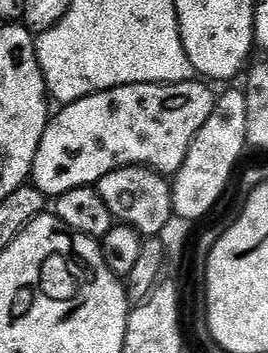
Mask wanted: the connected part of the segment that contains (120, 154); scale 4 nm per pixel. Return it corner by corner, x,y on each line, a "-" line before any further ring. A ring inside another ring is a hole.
198,79
186,80
180,84
122,84
116,88
110,88
104,92
98,92
92,96
81,98
72,104
62,105
58,109
59,113
52,115
47,122
47,128
43,132
41,142
37,146
37,154
33,158
33,166
31,167
30,183
35,185
37,190
41,190
43,195
48,198
54,198
65,194
65,190
73,190
74,188
86,188
88,186
98,185
101,178
105,178
105,174
109,174
115,168
123,168
126,166
142,166
145,168
153,168
160,174
174,174
185,162
185,158
189,154
189,146
193,142
193,138
201,130
201,126
205,126
205,122
209,118
209,114
213,114
213,106
215,105
217,96
213,91
210,92
206,88
206,83
200,82

